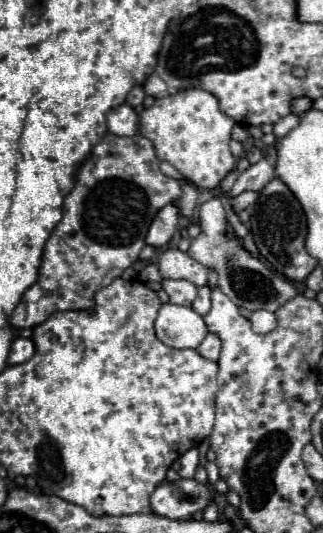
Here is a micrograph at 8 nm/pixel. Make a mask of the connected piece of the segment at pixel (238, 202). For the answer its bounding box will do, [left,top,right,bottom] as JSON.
[232,191,258,213]

